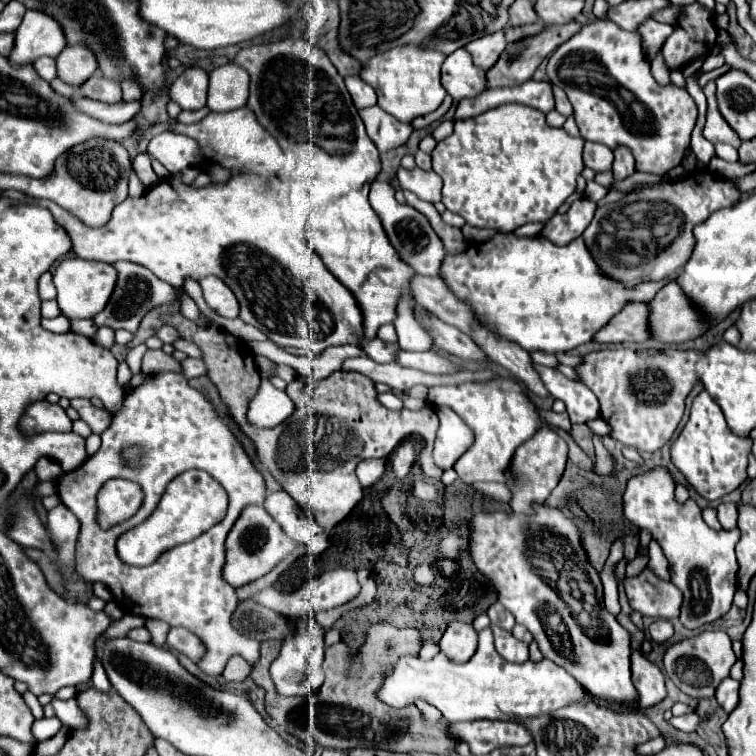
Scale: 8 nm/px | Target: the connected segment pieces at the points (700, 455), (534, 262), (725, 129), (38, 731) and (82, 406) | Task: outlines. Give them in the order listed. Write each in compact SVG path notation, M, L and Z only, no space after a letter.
M706 389L698 393L692 403L690 419L684 425L682 433L672 445L672 461L684 473L686 481L708 501L722 499L724 495L732 493L746 481L746 467L748 467L748 451L752 449L752 439L736 437L726 421L724 413L718 403L710 397Z
M496 233L484 243L470 243L462 253L446 253L440 277L460 301L472 305L476 321L484 321L504 341L512 341L528 353L564 353L588 343L626 301L650 301L678 273L666 281L642 283L628 291L600 273L582 237L558 247L542 235L516 237L514 233Z
M708 81L704 87L704 95L708 99L708 115L706 115L706 127L704 127L704 137L712 143L728 143L732 147L740 145L738 135L730 129L730 125L724 121L716 107L716 85L714 81Z
M42 717L42 719L34 721L34 725L32 725L32 733L34 733L34 737L36 737L38 741L46 741L46 739L53 737L61 727L62 723L58 721L56 717L52 717L52 719Z
M70 399L70 405L78 411L80 419L84 419L94 433L102 433L110 425L112 415L108 411L92 407L90 399Z

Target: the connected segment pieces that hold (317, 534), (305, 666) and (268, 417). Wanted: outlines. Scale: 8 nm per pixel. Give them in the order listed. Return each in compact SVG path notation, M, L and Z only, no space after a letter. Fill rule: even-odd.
M286 491L268 493L262 507L272 515L272 519L284 529L290 539L306 545L310 553L320 555L328 547L326 531L318 527L318 523L312 521L312 517L304 513Z
M314 617L306 619L304 629L296 631L290 639L284 641L278 659L272 663L272 681L280 695L308 695L320 689L322 677L322 659L324 659L324 629L316 623Z
M266 379L266 381L262 381L254 399L250 401L246 417L252 425L262 427L262 429L270 429L270 427L280 425L284 419L288 419L292 415L292 411L294 411L294 403L290 401L290 397L284 391L276 389ZM276 415L286 415L286 417L276 417Z

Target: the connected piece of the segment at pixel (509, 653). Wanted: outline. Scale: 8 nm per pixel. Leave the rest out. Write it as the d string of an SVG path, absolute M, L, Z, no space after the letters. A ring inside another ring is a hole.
M494 627L494 639L496 639L496 651L506 661L512 661L512 663L528 661L528 645L514 639L512 633L508 633L508 631L500 629L500 627Z

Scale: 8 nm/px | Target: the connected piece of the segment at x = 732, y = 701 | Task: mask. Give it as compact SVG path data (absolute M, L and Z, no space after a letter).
M726 677L716 689L716 701L724 711L732 711L738 705L738 681Z

